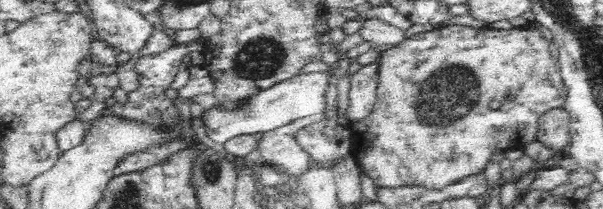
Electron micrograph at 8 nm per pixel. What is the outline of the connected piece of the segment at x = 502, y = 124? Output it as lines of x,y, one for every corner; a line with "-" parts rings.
446,25
427,32
408,36
400,44
382,52
378,58
379,83
377,100
373,110
358,122
349,122
347,128
351,133
351,155
364,174
372,180
377,189
394,189
410,185
423,186
429,189
441,189
460,182
469,176
484,172
488,162
497,151
521,150
537,142
539,121
546,112
563,108
567,89
559,71
559,66
550,51
550,37
543,29
531,26
514,27
512,29
494,29
490,26
482,28
467,25

